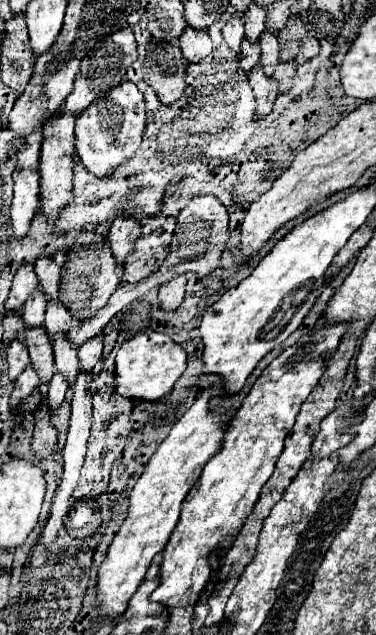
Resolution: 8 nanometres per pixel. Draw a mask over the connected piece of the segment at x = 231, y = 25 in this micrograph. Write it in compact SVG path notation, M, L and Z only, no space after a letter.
M232 16L226 26L222 28L222 36L226 40L226 44L230 46L230 50L234 50L236 54L240 54L240 44L244 40L244 22L240 16Z

